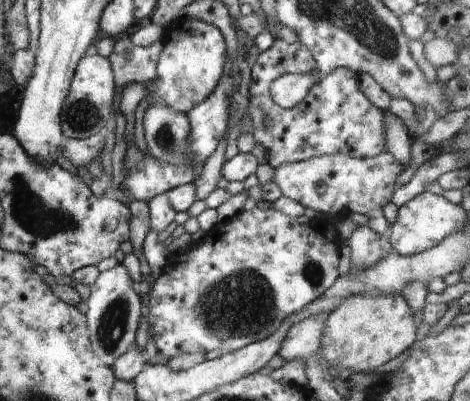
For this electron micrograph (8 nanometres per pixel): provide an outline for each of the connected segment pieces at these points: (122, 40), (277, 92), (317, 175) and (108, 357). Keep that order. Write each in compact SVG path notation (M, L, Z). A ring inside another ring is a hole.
M128 34L118 36L108 57L115 85L124 89L130 83L152 81L156 76L162 46L162 40L158 40L148 48L141 48L132 44Z
M297 76L294 79L272 82L270 96L280 108L290 109L300 104L314 82L318 82L315 76Z
M389 151L370 159L342 154L325 155L301 162L288 162L274 168L272 182L279 186L283 196L320 214L340 218L346 218L351 213L363 214L369 219L369 228L385 236L391 226L386 221L383 209L392 201L397 189L396 179L403 170Z
M122 263L114 268L100 272L90 286L90 295L86 299L88 310L84 313L88 348L98 361L113 366L114 362L134 344L136 330L142 316L142 302L135 292L134 282Z

